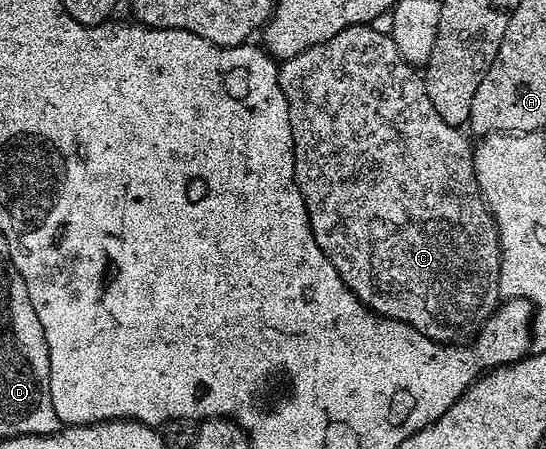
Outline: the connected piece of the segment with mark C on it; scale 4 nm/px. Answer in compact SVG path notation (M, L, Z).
M370 25L342 29L342 33L334 33L330 41L322 41L298 53L298 57L283 60L278 70L292 126L294 177L308 210L312 236L314 241L318 241L322 253L326 253L326 257L334 265L334 269L338 271L344 284L368 310L382 316L383 319L402 321L418 329L418 333L430 337L435 343L460 345L471 340L480 330L480 326L496 310L500 299L498 289L500 234L492 219L492 214L488 212L488 207L484 204L484 198L476 180L472 160L474 147L471 142L468 144L469 136L467 134L464 136L465 132L459 127L446 125L446 121L438 117L434 104L430 102L430 93L426 93L423 74L401 57L391 35L378 33Z

